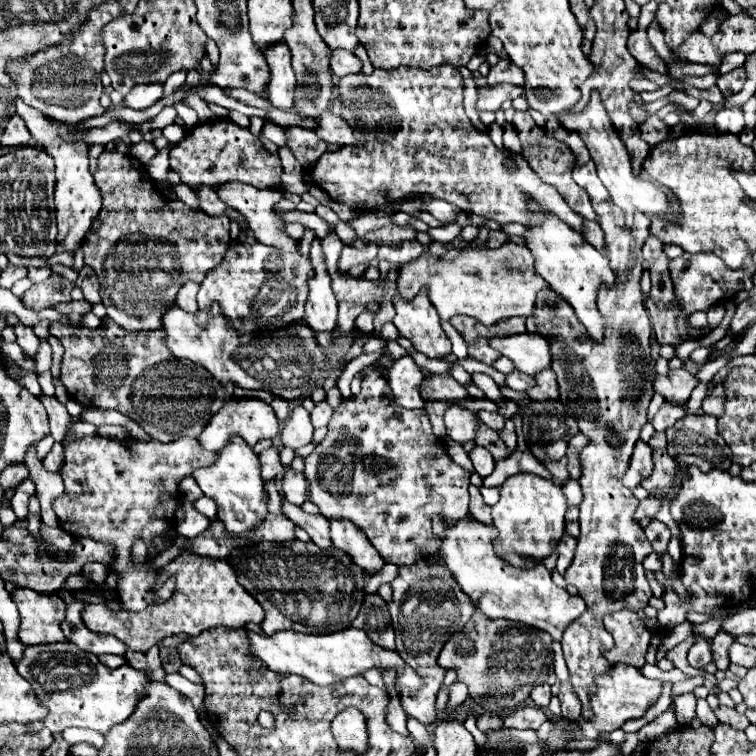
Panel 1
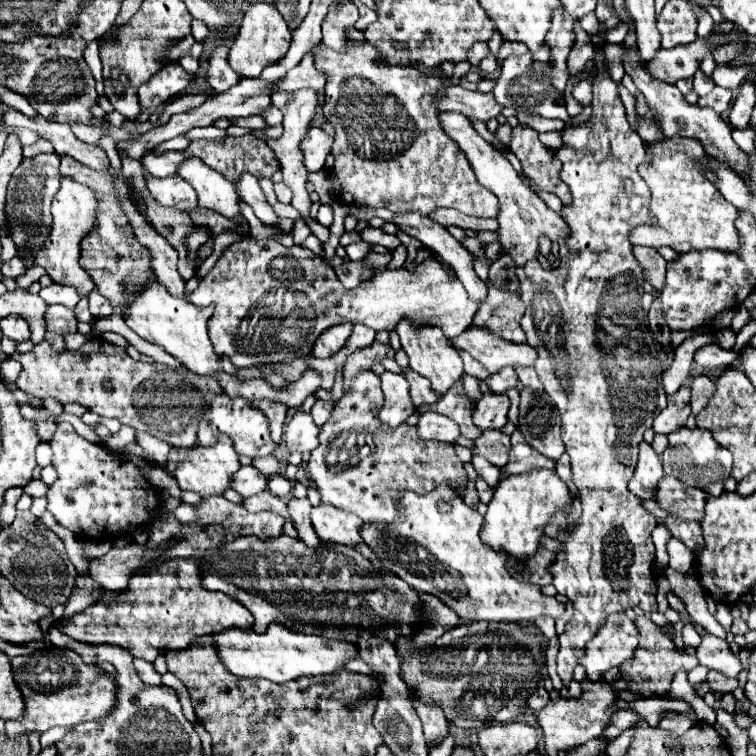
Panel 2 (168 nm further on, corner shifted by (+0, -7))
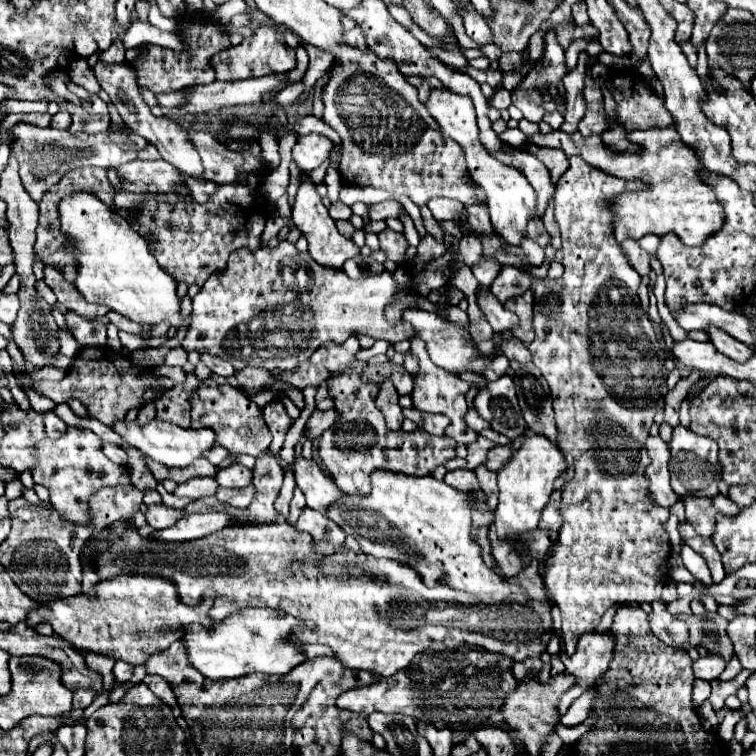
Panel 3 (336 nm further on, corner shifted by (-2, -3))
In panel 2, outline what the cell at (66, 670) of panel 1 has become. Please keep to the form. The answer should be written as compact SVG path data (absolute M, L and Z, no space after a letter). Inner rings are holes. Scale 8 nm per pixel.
M55 647L35 651L11 659L15 683L25 701L25 713L17 721L7 723L7 735L17 737L33 731L47 731L57 725L77 725L83 721L95 721L107 715L115 707L115 683L113 677L103 673L97 665L87 665L75 651L59 653Z

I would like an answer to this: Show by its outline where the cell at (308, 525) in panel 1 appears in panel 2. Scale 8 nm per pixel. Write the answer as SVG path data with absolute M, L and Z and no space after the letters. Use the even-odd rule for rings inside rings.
M265 489L265 491L261 491L261 493L253 495L253 497L243 499L241 505L243 505L247 511L275 511L275 513L279 513L281 517L289 519L287 505L285 505L279 497L275 497L269 489Z

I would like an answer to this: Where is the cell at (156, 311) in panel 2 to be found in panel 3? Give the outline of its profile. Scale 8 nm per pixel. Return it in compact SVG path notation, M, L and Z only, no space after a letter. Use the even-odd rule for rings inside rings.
M89 191L63 197L59 201L59 211L61 231L75 245L73 253L79 263L75 287L89 303L107 305L119 315L143 325L169 321L175 329L189 327L191 317L181 315L177 283L173 283L173 277L151 255L149 243L141 239L141 235L135 235L127 219L113 213Z

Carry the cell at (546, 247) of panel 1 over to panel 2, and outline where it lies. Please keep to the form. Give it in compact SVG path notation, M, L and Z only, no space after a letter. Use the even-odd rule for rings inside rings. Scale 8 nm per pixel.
M439 111L439 121L441 121L443 131L467 155L477 181L499 199L497 241L501 243L501 249L505 251L505 255L509 255L515 261L515 265L525 265L527 261L537 257L541 233L547 235L551 241L557 241L559 237L567 237L567 223L563 221L563 217L551 211L543 203L543 199L521 181L513 165L499 151L495 151L495 147L491 147L489 143L483 143L483 137L473 129L473 125L469 123L465 115L459 115L455 111Z

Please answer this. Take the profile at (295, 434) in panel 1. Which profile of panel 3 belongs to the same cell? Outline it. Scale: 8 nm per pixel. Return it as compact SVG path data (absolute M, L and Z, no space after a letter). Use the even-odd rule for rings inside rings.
M315 409L313 415L307 419L307 425L305 425L305 437L309 439L319 439L337 419L337 413L335 409L331 411L319 411Z

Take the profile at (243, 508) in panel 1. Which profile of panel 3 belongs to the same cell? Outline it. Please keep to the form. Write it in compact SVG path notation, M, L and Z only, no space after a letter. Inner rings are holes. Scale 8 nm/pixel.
M119 421L112 427L117 431L129 445L133 445L135 449L139 449L143 455L151 457L157 463L163 463L169 469L185 469L189 465L193 465L193 461L197 461L199 457L203 457L207 451L211 451L215 447L215 431L211 429L183 429L179 425L173 423L165 423L165 421L149 421L147 425L137 425L137 421Z

